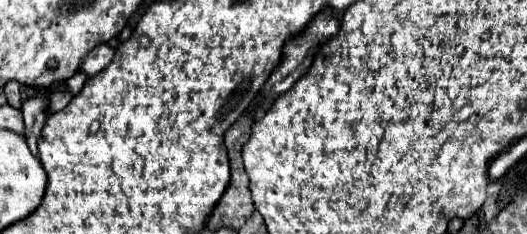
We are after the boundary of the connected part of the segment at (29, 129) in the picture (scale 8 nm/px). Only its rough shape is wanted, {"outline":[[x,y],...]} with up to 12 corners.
{"outline":[[47,93],[23,103],[25,139],[37,157],[37,139],[47,121]]}

